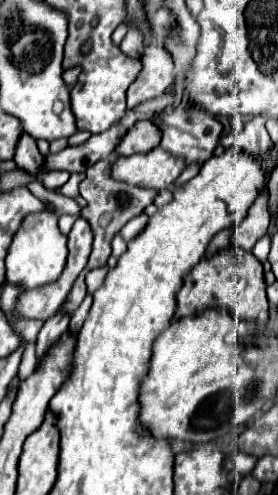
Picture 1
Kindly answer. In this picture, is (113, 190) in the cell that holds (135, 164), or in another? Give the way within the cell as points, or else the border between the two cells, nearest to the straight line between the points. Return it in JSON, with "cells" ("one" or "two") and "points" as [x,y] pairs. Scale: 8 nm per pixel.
{"cells":"two","points":[[114,157],[112,165],[112,175],[117,180],[141,188]]}

